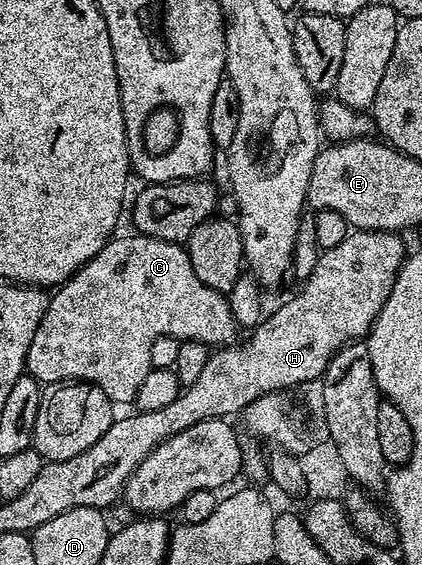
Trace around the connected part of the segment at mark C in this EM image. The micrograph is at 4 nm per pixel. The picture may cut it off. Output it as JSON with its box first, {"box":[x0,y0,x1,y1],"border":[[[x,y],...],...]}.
{"box":[25,234,236,405],"border":[[[131,234],[111,238],[96,257],[50,295],[50,303],[26,354],[25,374],[38,380],[39,384],[94,383],[104,389],[111,403],[130,405],[150,372],[150,346],[156,337],[171,335],[179,341],[195,339],[214,349],[235,342],[236,324],[229,298],[223,292],[208,289],[208,285],[196,277],[196,269],[192,269],[185,246],[155,236]]]}

